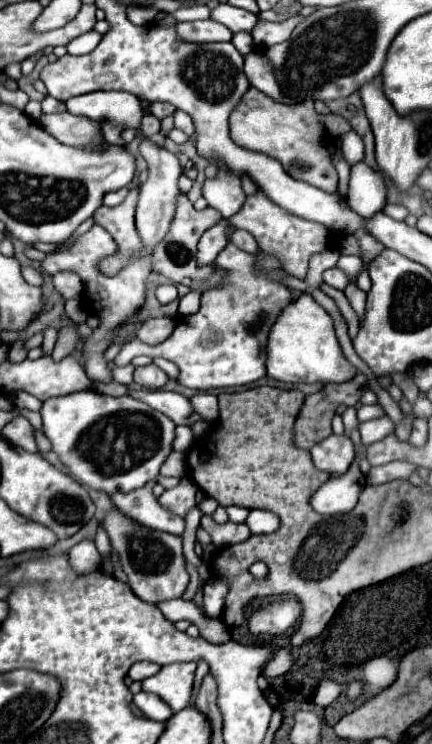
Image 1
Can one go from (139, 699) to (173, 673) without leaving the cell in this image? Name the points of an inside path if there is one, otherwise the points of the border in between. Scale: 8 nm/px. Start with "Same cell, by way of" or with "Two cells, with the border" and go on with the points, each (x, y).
Two cells, with the border (142, 691), (157, 694), (160, 698), (162, 698), (164, 702), (166, 702), (167, 705), (171, 706), (171, 709), (175, 713)

